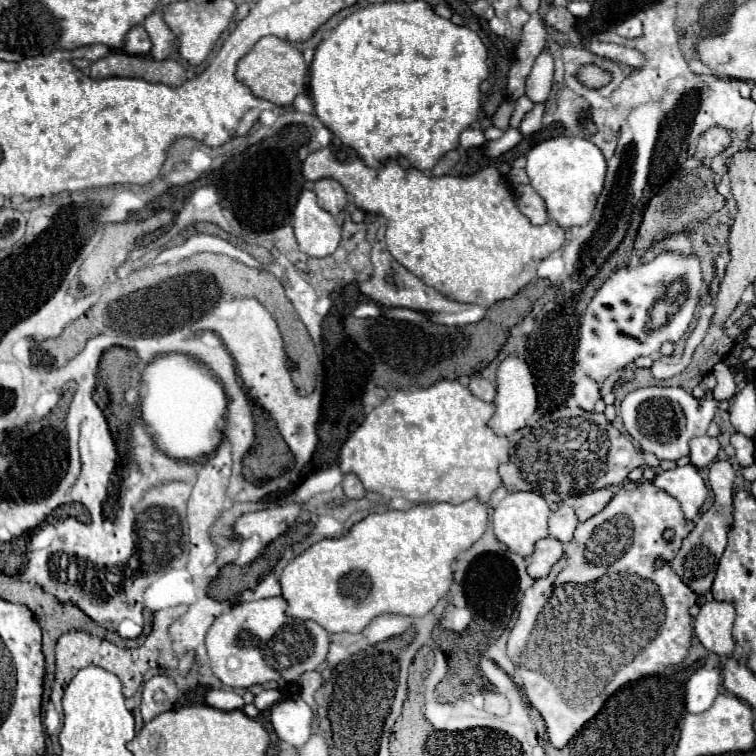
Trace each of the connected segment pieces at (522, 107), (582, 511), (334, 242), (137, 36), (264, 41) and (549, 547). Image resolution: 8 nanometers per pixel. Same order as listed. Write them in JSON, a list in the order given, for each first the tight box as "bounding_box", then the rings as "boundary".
[{"bounding_box":[509,96,534,126],"boundary":[[[521,96],[519,100],[517,100],[517,104],[515,104],[515,112],[513,112],[513,116],[511,116],[511,124],[509,126],[519,126],[519,122],[523,120],[523,116],[527,114],[532,108],[534,104],[527,98],[527,96]]]},{"bounding_box":[573,488,613,522],"boundary":[[[601,488],[601,490],[593,490],[593,492],[587,492],[587,494],[577,496],[573,500],[573,508],[577,512],[579,522],[585,522],[591,516],[595,516],[597,512],[601,512],[609,504],[611,498],[613,498],[611,488]]]},{"bounding_box":[293,190,341,258],"boundary":[[[305,190],[295,206],[293,230],[299,250],[315,258],[333,254],[341,240],[341,226],[317,204],[317,196],[311,190]]]},{"bounding_box":[123,26,151,54],"boundary":[[[133,26],[129,30],[129,38],[125,40],[123,50],[127,54],[149,54],[151,40],[149,40],[149,36],[147,36],[147,32],[145,32],[143,26]]]},{"bounding_box":[237,36,305,106],"boundary":[[[267,36],[261,38],[255,44],[255,50],[251,50],[249,54],[245,54],[239,64],[237,64],[237,80],[241,84],[245,84],[253,96],[269,100],[277,106],[289,106],[297,94],[303,92],[305,86],[305,62],[301,52],[291,46],[289,42],[275,38],[275,36]]]},{"bounding_box":[527,536,565,578],"boundary":[[[547,536],[541,542],[537,542],[535,552],[527,560],[529,576],[531,578],[545,578],[551,572],[553,564],[561,558],[563,552],[565,552],[563,544],[557,542],[557,538],[553,538],[553,536]]]}]

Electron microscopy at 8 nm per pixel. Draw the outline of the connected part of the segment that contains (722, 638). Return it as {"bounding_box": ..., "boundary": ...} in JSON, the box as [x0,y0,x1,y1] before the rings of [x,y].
{"bounding_box":[693,602,735,656],"boundary":[[[705,602],[695,618],[693,630],[699,642],[719,656],[731,656],[735,642],[731,636],[735,608],[727,602]]]}

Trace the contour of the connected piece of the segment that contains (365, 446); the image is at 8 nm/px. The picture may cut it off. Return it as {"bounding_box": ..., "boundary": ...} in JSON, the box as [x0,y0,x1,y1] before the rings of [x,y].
{"bounding_box":[339,380,509,504],"boundary":[[[441,380],[441,382],[437,382],[437,384],[429,386],[429,388],[399,390],[397,394],[389,396],[381,406],[373,408],[365,416],[363,424],[357,426],[357,430],[345,440],[345,444],[341,446],[341,452],[339,452],[339,470],[341,470],[341,474],[355,474],[355,476],[359,476],[359,480],[365,486],[365,490],[369,490],[369,492],[381,492],[387,498],[395,498],[395,496],[397,498],[405,498],[405,500],[409,500],[413,504],[417,504],[417,502],[449,502],[449,504],[461,504],[461,502],[471,500],[471,498],[481,500],[481,502],[487,502],[489,496],[491,496],[491,492],[495,488],[499,488],[499,484],[501,484],[499,474],[497,474],[497,466],[509,460],[509,452],[507,452],[509,450],[509,440],[503,438],[503,436],[493,434],[487,428],[487,420],[493,416],[493,412],[495,412],[495,406],[493,404],[483,402],[479,398],[473,398],[473,394],[465,386],[461,386],[457,380],[451,380],[451,382],[449,380]]]}

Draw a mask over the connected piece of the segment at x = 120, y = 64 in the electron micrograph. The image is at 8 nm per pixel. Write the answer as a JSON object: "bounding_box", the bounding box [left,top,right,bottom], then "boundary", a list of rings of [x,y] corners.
{"bounding_box":[91,52,187,86],"boundary":[[[113,52],[107,58],[91,64],[91,78],[145,78],[147,82],[161,82],[167,86],[181,86],[187,76],[185,68],[177,60],[155,60],[151,56],[127,56],[125,52]]]}

